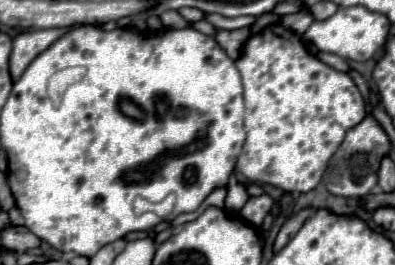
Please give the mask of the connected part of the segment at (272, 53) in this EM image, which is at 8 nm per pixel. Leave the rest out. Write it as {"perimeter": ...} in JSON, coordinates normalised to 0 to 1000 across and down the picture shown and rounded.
{"perimeter":[[[689,91],[658,128],[628,143],[613,211],[597,226],[597,257],[608,264],[618,317],[618,483],[628,506],[618,558],[603,589],[597,642],[628,687],[689,694],[724,725],[790,717],[810,687],[830,604],[866,543],[876,491],[901,475],[927,438],[927,385],[901,317],[876,272],[846,264],[830,242],[810,234],[795,204],[775,189],[759,136],[714,106],[709,91]]]}

